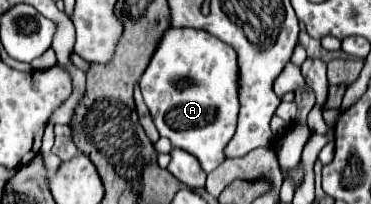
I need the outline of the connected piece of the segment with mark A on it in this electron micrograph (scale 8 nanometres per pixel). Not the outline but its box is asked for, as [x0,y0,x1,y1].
[139,28,239,172]

